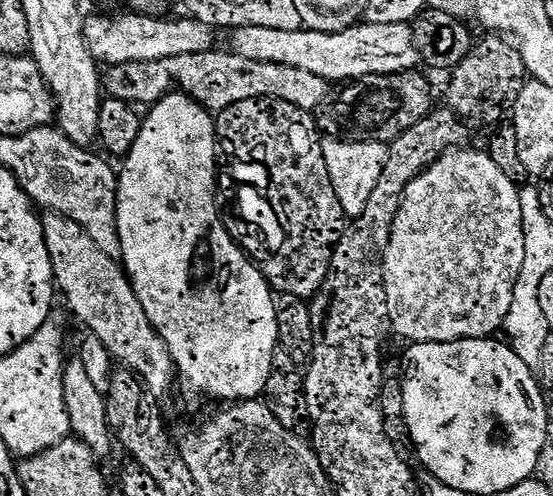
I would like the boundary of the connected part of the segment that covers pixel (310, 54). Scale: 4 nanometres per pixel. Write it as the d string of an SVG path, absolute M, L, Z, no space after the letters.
M365 21L351 25L345 31L277 31L263 27L235 27L229 32L229 50L240 58L247 58L257 63L288 66L304 73L312 73L312 77L325 79L327 84L342 85L347 81L363 79L369 75L401 75L415 70L420 60L414 48L414 38L407 24L370 24Z

